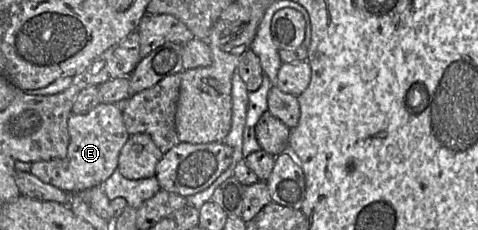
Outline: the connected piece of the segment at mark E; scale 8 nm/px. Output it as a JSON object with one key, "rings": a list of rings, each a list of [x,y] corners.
{"rings":[[[99,103],[84,115],[72,112],[68,132],[70,142],[66,157],[33,162],[29,172],[68,194],[101,186],[117,170],[120,151],[131,136],[124,125],[121,106]]]}

